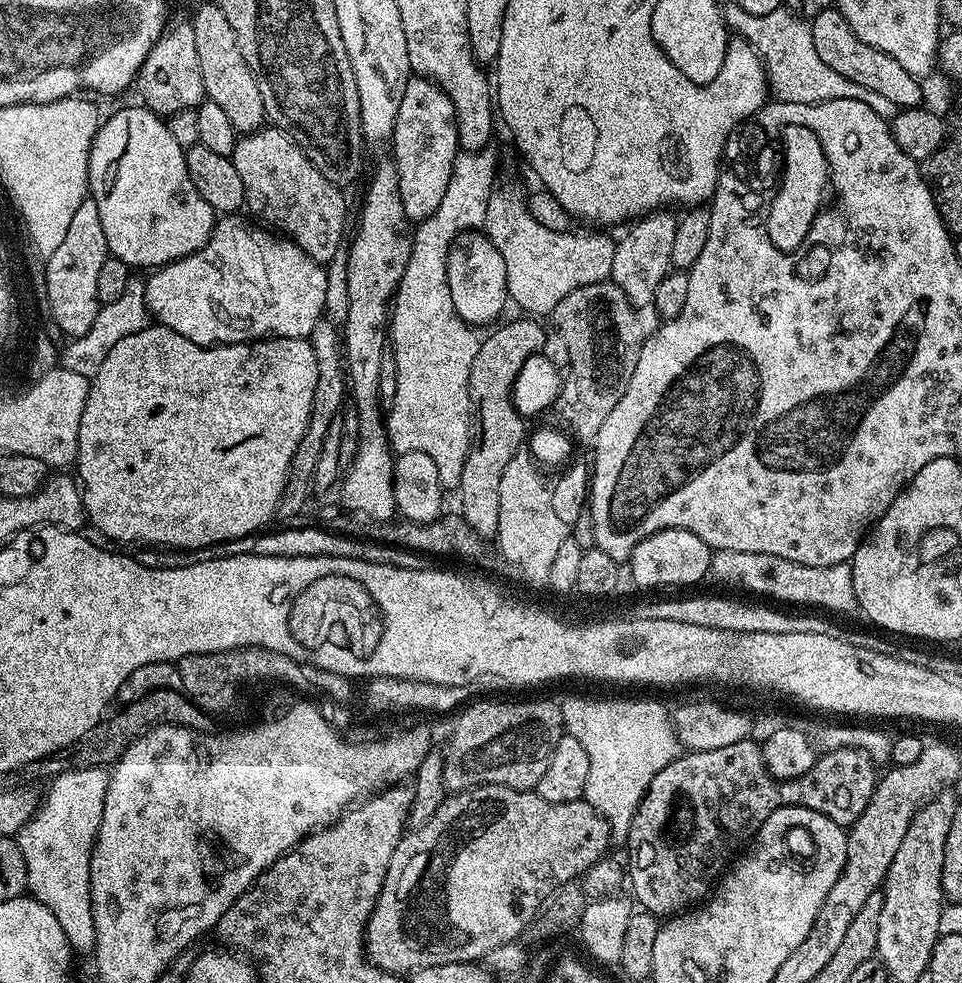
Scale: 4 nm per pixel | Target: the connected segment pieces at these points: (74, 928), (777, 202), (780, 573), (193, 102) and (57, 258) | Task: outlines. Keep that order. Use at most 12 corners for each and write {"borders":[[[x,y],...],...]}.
{"borders":[[[73,768],[18,833],[28,892],[96,947],[90,868],[108,777]],[[785,124],[784,173],[766,208],[783,252],[800,247],[825,207],[830,173],[822,142]],[[712,553],[711,575],[757,597],[857,607],[852,565],[778,554]],[[169,23],[134,81],[160,118],[204,99],[194,30]],[[86,198],[45,266],[48,315],[86,334],[109,255]]]}

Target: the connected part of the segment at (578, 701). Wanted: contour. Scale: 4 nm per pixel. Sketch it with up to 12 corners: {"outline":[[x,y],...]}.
{"outline":[[656,700],[559,705],[590,758],[584,799],[627,841],[682,752]]}

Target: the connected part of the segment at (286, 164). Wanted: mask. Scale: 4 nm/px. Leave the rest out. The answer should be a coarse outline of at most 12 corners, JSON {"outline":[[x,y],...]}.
{"outline":[[275,126],[231,157],[247,211],[327,266],[341,185]]}

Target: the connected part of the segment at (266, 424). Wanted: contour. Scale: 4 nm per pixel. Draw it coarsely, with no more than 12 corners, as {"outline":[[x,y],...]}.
{"outline":[[158,323],[91,377],[87,523],[201,548],[276,516],[311,339]]}

